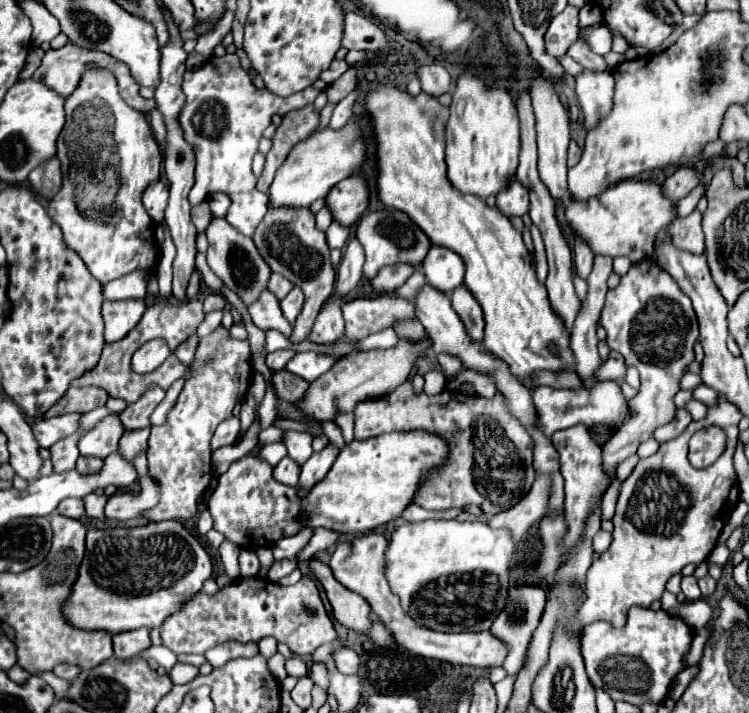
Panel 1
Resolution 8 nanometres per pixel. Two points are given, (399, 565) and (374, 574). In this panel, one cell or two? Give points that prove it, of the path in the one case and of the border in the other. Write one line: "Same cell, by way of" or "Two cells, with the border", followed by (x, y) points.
Two cells, with the border (388, 537), (389, 543), (385, 552), (384, 573), (387, 576), (388, 585), (392, 593), (400, 600), (404, 613), (413, 619)

